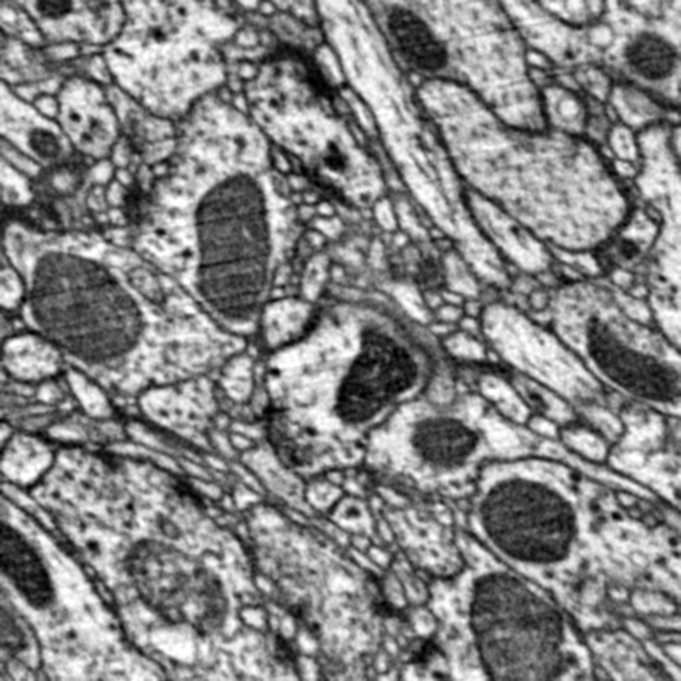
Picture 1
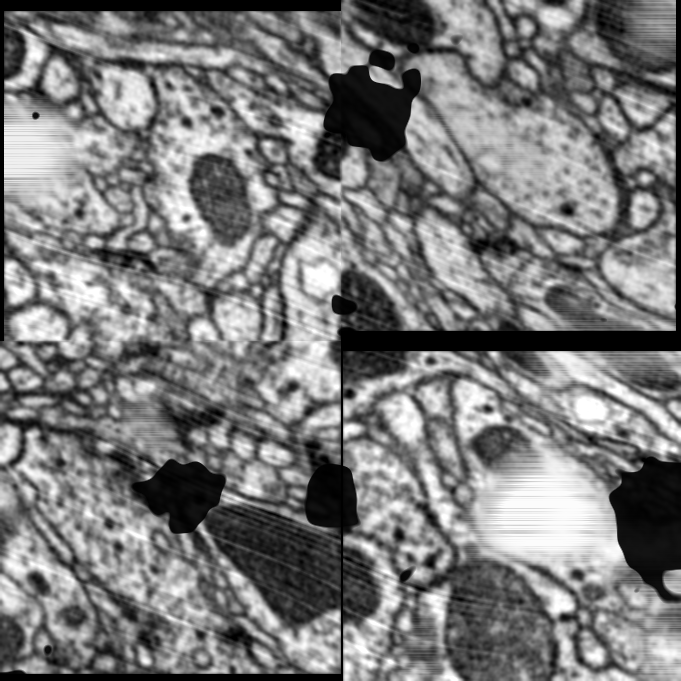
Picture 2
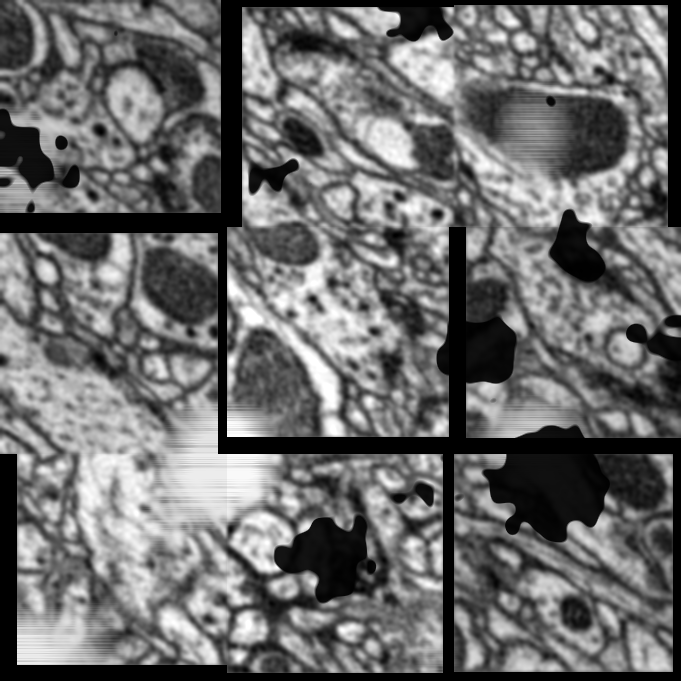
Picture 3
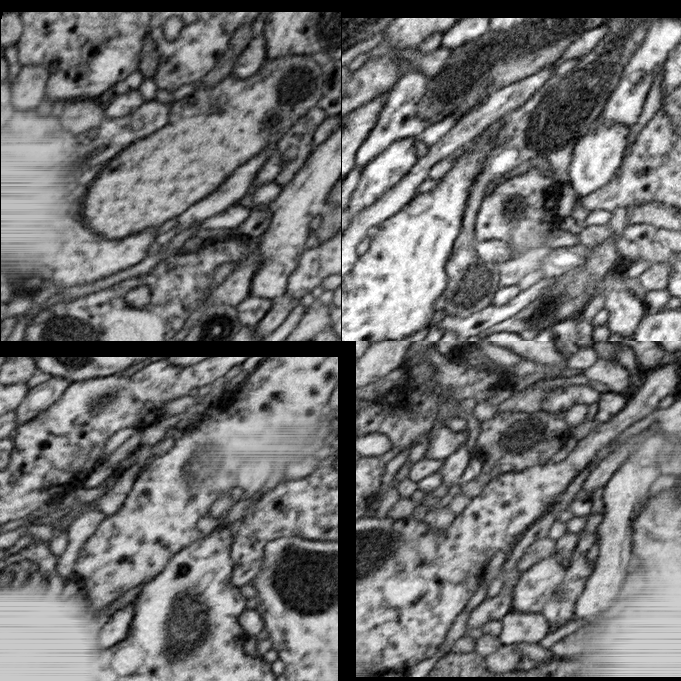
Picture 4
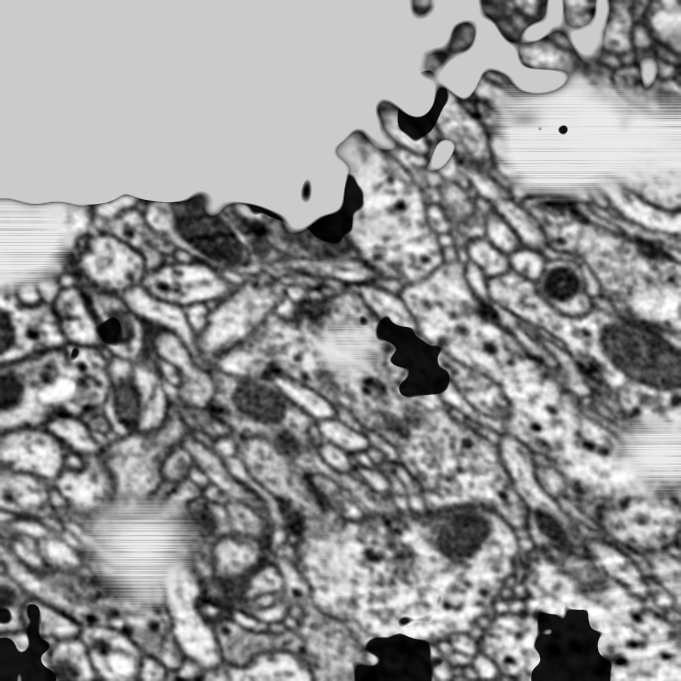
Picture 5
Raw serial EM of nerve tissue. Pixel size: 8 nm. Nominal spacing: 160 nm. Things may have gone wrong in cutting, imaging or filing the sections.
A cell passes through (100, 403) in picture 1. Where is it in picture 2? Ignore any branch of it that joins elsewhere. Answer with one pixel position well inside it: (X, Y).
(75, 343)

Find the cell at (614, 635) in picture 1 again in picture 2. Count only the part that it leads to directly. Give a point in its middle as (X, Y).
(627, 642)

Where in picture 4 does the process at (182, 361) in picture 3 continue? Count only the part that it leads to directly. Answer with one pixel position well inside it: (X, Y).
(83, 115)

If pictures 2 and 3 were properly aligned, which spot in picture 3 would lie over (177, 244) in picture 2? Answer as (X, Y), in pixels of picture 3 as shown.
(399, 474)

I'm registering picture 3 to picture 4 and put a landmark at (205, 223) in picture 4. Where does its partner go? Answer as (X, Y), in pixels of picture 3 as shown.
(313, 22)

